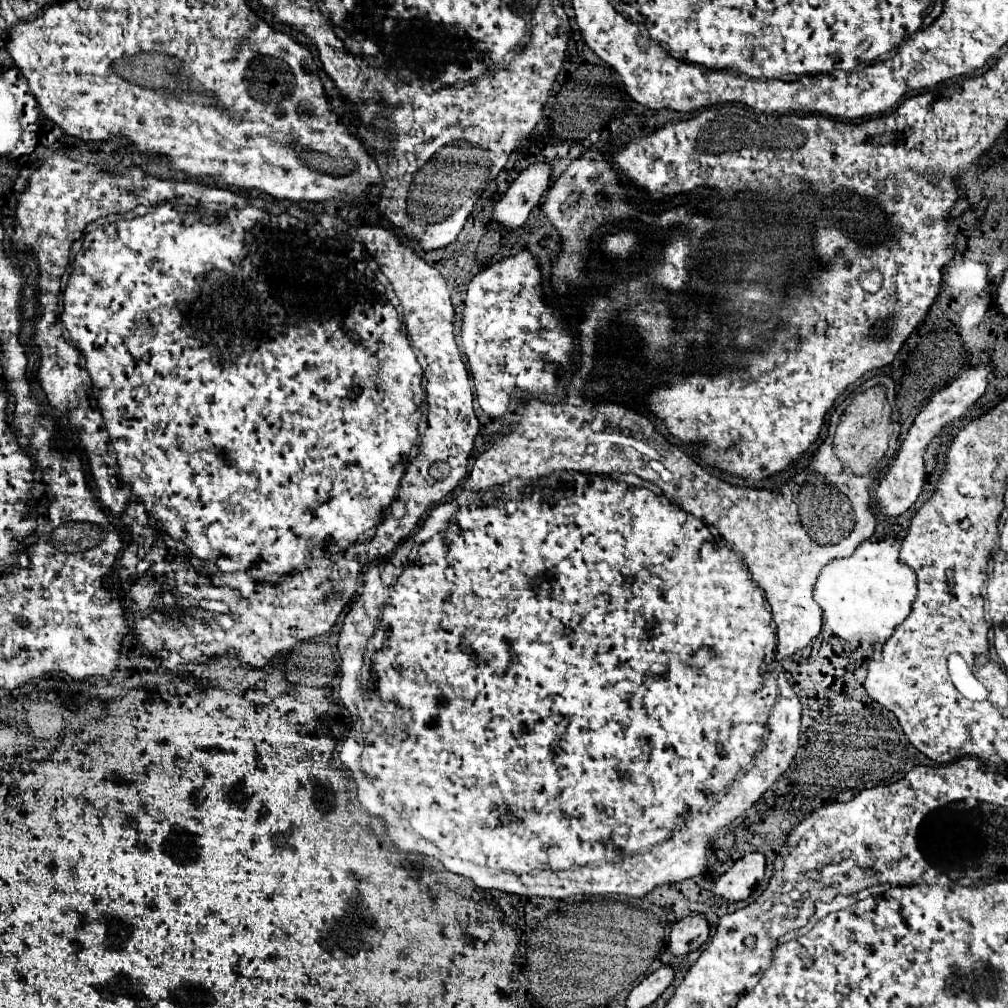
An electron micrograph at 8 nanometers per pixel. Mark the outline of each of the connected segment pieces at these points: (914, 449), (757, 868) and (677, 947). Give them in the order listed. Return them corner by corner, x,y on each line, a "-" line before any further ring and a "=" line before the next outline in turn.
977,365
975,369
969,369
967,373
963,373
961,377
957,377
949,387
945,387
943,391
939,391
929,405
915,417
905,441
899,447
897,457
893,459
887,475
883,477
883,481
879,483
875,497
879,503
879,509
883,515
895,517
895,515
903,515
907,509
911,509
911,505
917,501
921,487
925,483
925,465
923,465
923,455
927,445
931,443
931,439
939,437
939,433
943,431
945,425
949,425
951,421
959,419
961,415
967,413
967,409
985,393
987,389
987,375
989,375
991,367
989,365
=
759,851
745,853
741,859
735,861
735,865
725,875
721,875
715,881
713,893
725,901
747,899
753,893
753,889
763,881
763,877
765,855
=
687,915
677,921
669,935
669,949
673,955
685,955
699,949
709,939
709,921
705,915

